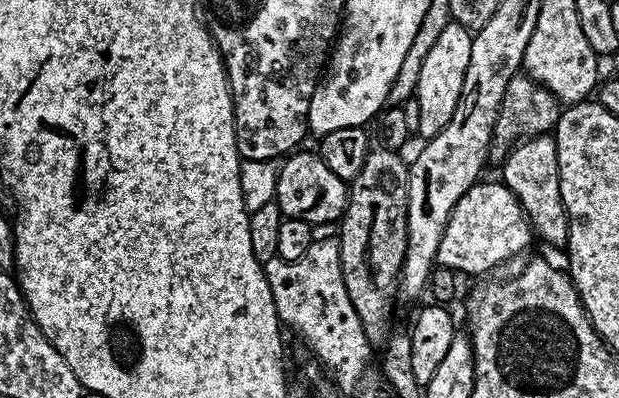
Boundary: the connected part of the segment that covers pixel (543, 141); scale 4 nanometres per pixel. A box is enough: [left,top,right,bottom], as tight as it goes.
[502,134,568,248]

